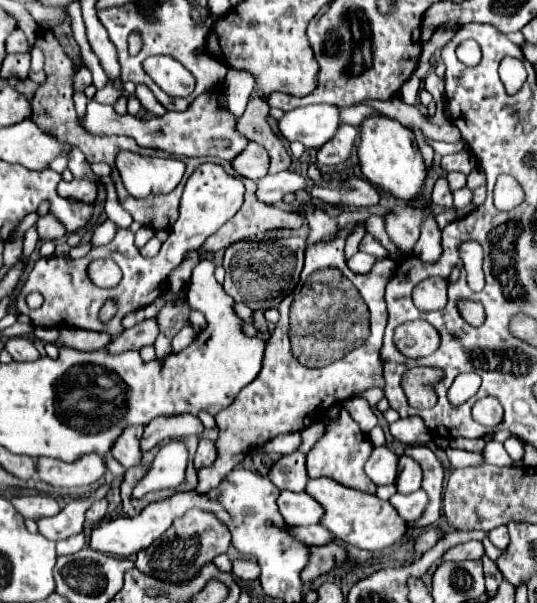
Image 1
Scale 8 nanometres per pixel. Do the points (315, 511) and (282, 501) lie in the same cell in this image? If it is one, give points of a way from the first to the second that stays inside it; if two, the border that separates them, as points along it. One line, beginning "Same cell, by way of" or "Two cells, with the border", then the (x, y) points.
Same cell, by way of (298, 499)

